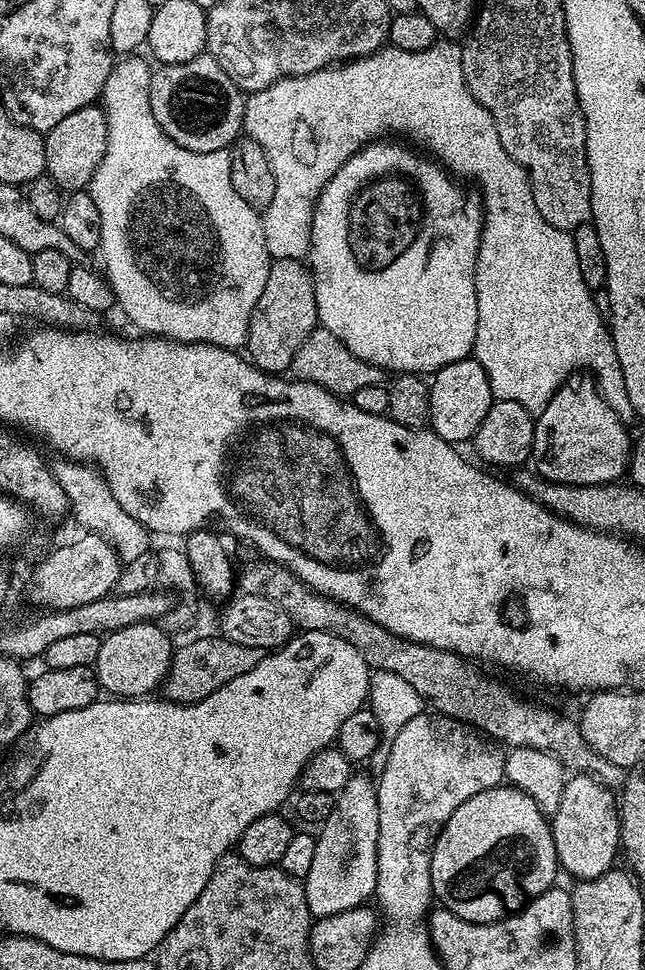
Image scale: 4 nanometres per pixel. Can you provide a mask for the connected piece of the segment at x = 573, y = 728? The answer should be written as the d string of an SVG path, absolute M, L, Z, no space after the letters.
M256 558L253 564L246 565L241 572L239 569L238 588L245 596L270 598L274 606L282 606L282 610L286 610L297 629L334 634L334 638L350 642L350 646L354 646L354 650L362 654L369 669L398 674L398 678L410 682L410 686L414 686L414 690L418 690L418 694L425 701L433 700L436 703L435 711L439 715L463 720L483 735L508 748L546 750L559 758L569 773L592 776L613 790L623 785L625 769L594 754L594 750L586 746L579 723L575 719L567 720L552 708L543 708L540 704L531 704L528 700L519 700L518 697L503 692L476 669L479 667L474 666L473 661L457 652L438 650L429 644L419 644L398 634L390 634L390 630L378 626L378 622L366 618L362 613L331 600L329 596L318 594L306 582L299 580L290 569L273 560Z

